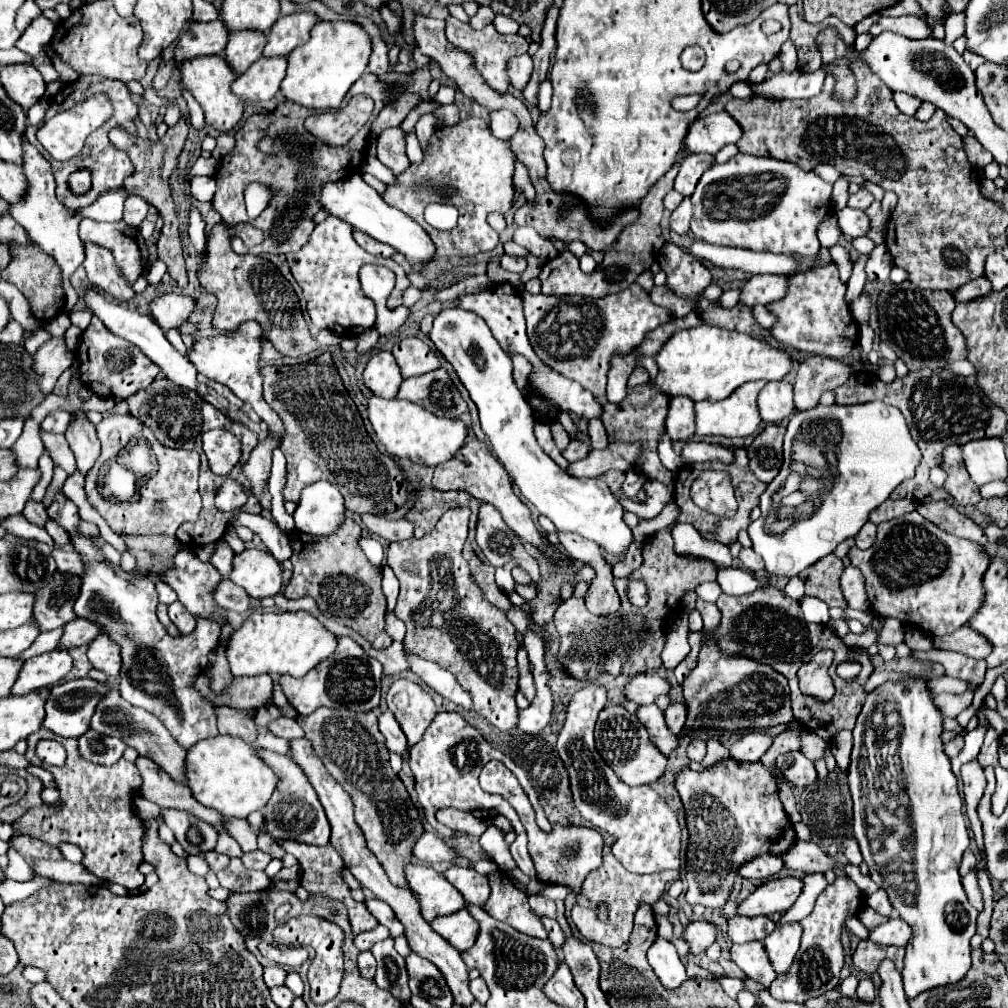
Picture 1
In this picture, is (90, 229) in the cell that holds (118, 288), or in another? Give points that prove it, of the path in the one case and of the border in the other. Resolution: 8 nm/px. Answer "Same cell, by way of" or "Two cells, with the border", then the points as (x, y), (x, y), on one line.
Two cells, with the border (84, 243), (94, 242), (99, 246), (103, 246), (103, 248), (109, 249), (113, 253), (119, 274), (132, 285)

